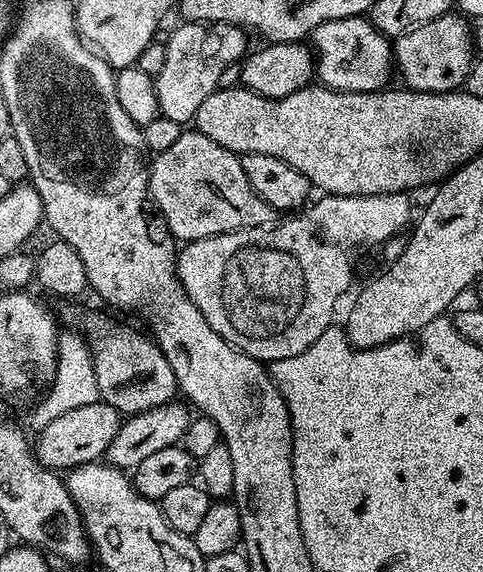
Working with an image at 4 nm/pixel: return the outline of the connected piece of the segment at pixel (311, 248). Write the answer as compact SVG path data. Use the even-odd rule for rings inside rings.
M390 191L380 195L323 193L318 197L320 199L315 204L312 202L298 213L288 214L267 227L257 227L257 233L251 233L251 239L269 237L269 243L291 249L293 253L297 253L303 269L307 273L315 273L315 283L311 283L311 289L305 287L295 317L287 319L289 329L297 329L297 333L289 333L285 335L285 339L253 341L231 333L231 323L217 297L217 283L221 279L223 261L225 257L229 257L229 251L235 249L237 243L247 241L249 228L184 242L177 255L179 284L185 289L193 305L201 309L205 321L209 321L209 325L213 325L213 329L221 333L221 337L225 337L225 341L233 344L238 351L244 351L264 365L276 364L285 357L297 357L297 353L305 353L305 349L309 349L309 345L313 345L313 341L317 341L317 337L321 337L321 333L325 333L325 329L332 326L334 319L331 318L335 315L335 306L338 305L339 298L351 287L351 266L355 263L355 250L358 247L378 248L386 239L400 234L404 230L402 227L406 228L412 222L412 196L402 191Z

